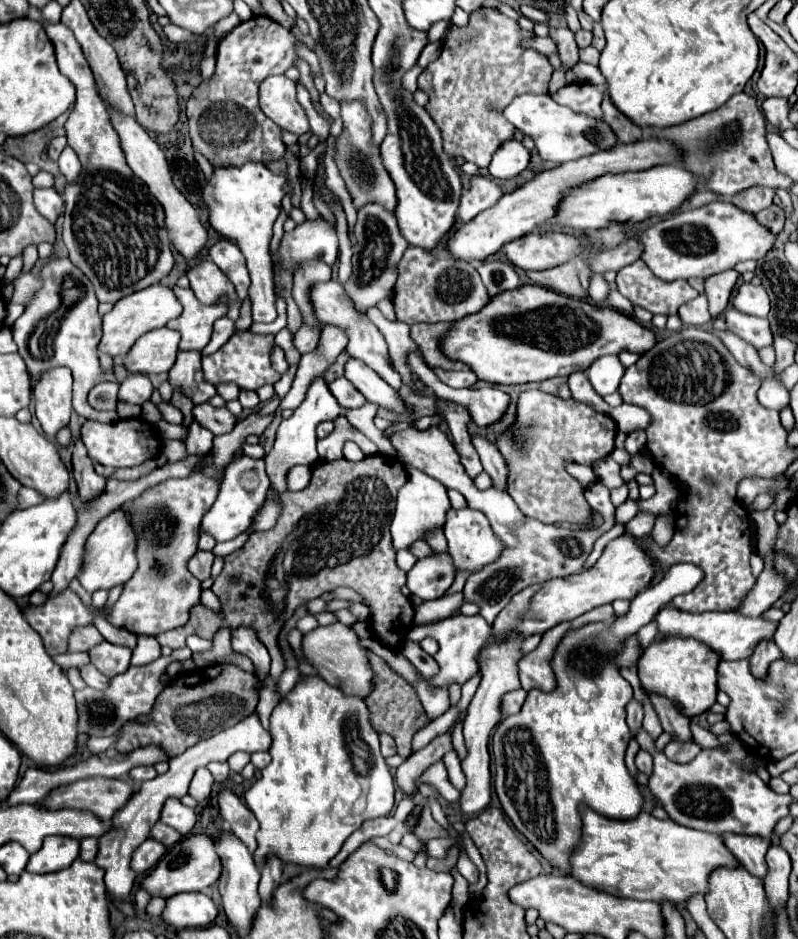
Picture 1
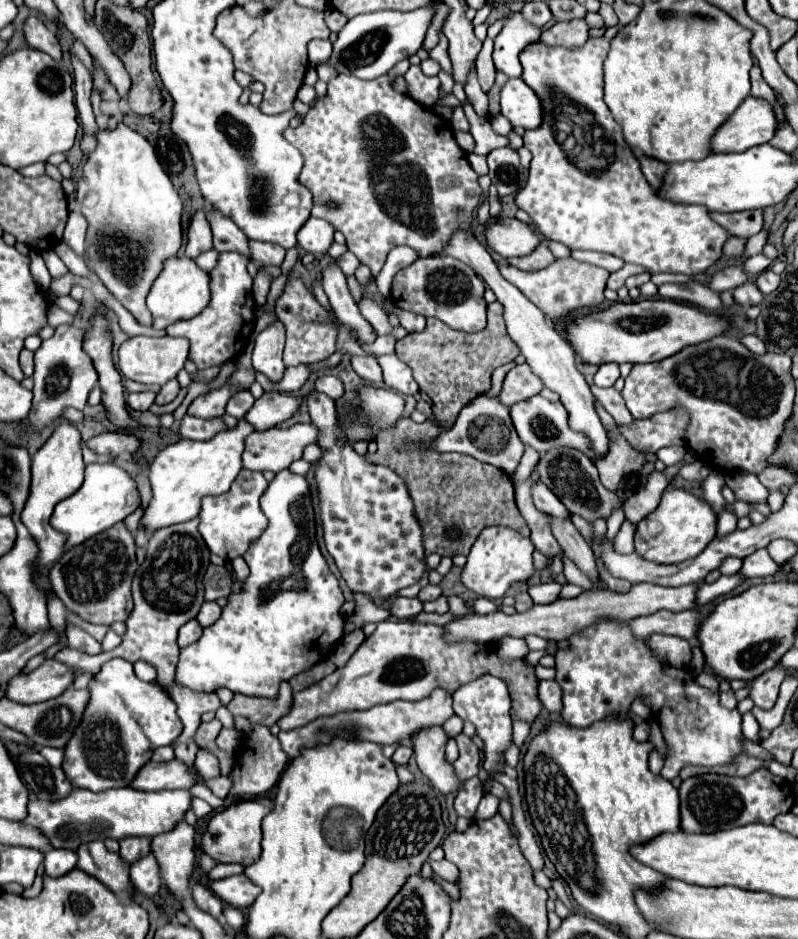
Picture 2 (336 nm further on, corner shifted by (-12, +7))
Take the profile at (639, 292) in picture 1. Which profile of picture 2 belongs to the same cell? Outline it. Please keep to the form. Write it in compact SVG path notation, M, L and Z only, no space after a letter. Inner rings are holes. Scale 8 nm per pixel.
M574 250L572 252L572 258L576 260L582 260L582 262L590 262L590 264L596 264L608 272L616 272L620 270L626 262L622 262L622 258L618 256L612 256L612 254L602 254L602 252L584 252L584 250Z

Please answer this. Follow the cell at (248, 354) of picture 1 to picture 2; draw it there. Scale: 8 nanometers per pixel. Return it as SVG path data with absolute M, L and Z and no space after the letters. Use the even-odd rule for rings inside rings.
M290 280L276 300L275 314L286 326L286 348L284 348L284 364L298 366L326 360L336 352L336 324L330 314L316 302L316 298L304 288L302 280Z

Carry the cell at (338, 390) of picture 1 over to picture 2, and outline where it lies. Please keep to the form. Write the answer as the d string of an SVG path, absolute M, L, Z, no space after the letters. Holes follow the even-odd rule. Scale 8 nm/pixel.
M324 374L324 376L320 376L320 378L316 380L316 390L328 394L328 396L334 398L334 400L338 400L338 398L344 396L344 384L342 384L342 380L340 380L338 376L334 376L334 374Z

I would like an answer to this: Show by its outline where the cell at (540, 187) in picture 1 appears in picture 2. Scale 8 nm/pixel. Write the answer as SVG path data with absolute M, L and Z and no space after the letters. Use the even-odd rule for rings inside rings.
M748 96L736 112L714 132L710 152L744 152L772 140L776 120L772 104Z

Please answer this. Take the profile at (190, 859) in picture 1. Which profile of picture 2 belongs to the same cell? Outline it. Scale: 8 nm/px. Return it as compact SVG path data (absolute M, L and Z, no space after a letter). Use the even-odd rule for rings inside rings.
M270 798L260 800L244 800L230 804L228 808L216 812L210 822L206 832L202 834L200 848L204 854L208 854L212 860L218 864L242 864L250 866L252 862L258 860L260 856L260 842L262 842L262 818L274 808Z

